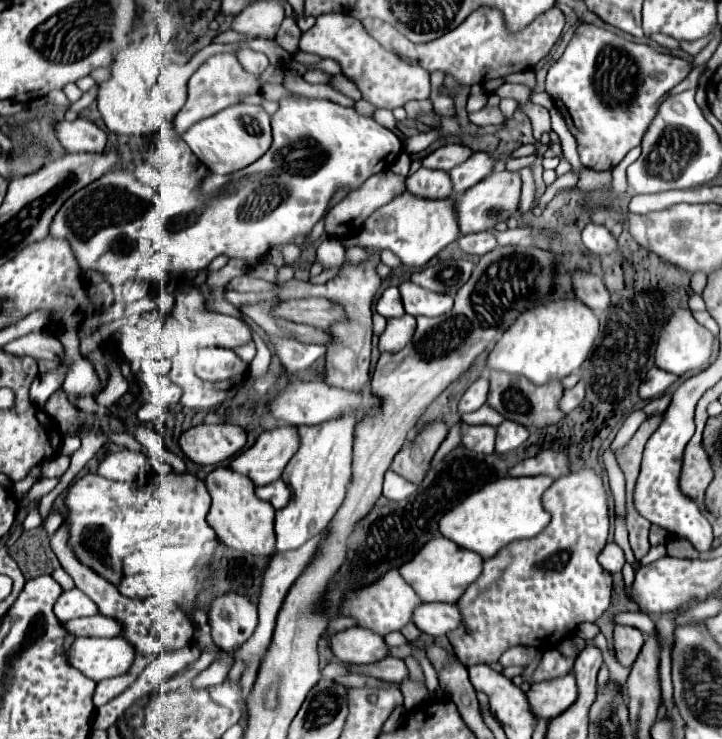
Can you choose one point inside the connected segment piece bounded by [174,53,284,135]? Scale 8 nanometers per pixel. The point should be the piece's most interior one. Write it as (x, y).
(220, 82)

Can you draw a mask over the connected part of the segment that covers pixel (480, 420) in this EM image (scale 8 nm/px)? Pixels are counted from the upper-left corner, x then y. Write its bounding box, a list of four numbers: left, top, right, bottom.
[462,405,504,427]

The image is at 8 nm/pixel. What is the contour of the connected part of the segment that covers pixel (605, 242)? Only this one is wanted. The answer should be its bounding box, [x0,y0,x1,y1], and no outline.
[582,223,616,255]

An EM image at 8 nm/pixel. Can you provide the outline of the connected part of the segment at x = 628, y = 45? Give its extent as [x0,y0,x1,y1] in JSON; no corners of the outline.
[546,25,690,171]

